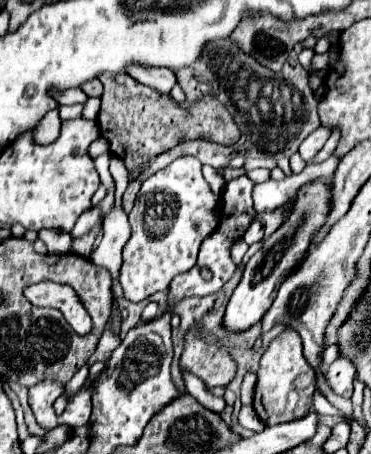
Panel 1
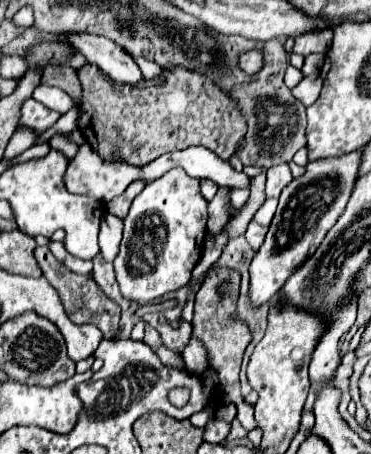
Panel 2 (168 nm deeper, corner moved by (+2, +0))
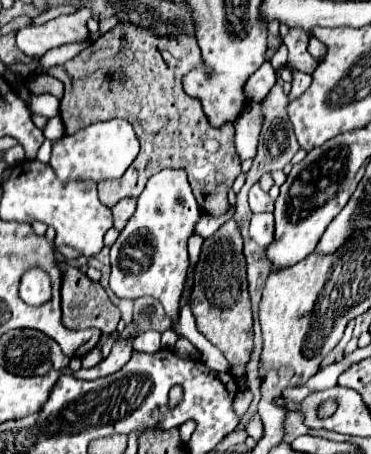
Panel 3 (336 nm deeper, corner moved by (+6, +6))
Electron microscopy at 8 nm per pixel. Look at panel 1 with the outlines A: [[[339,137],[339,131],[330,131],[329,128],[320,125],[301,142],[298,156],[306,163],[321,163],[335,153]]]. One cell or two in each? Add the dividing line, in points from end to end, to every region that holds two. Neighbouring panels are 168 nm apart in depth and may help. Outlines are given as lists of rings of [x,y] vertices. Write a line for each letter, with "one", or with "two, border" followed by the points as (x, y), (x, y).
A: two, border (331, 131), (326, 142), (310, 161)

